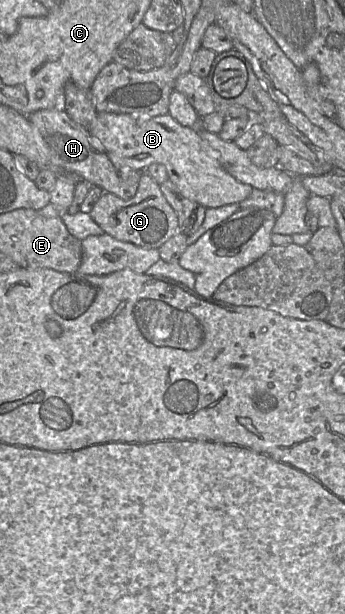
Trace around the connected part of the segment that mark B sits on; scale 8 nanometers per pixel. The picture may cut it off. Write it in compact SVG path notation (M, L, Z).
M99 112L89 130L104 146L117 168L146 171L153 163L163 164L169 179L181 194L206 208L239 203L250 196L251 185L231 176L200 137L196 127L178 123L170 114L141 117L124 113Z

